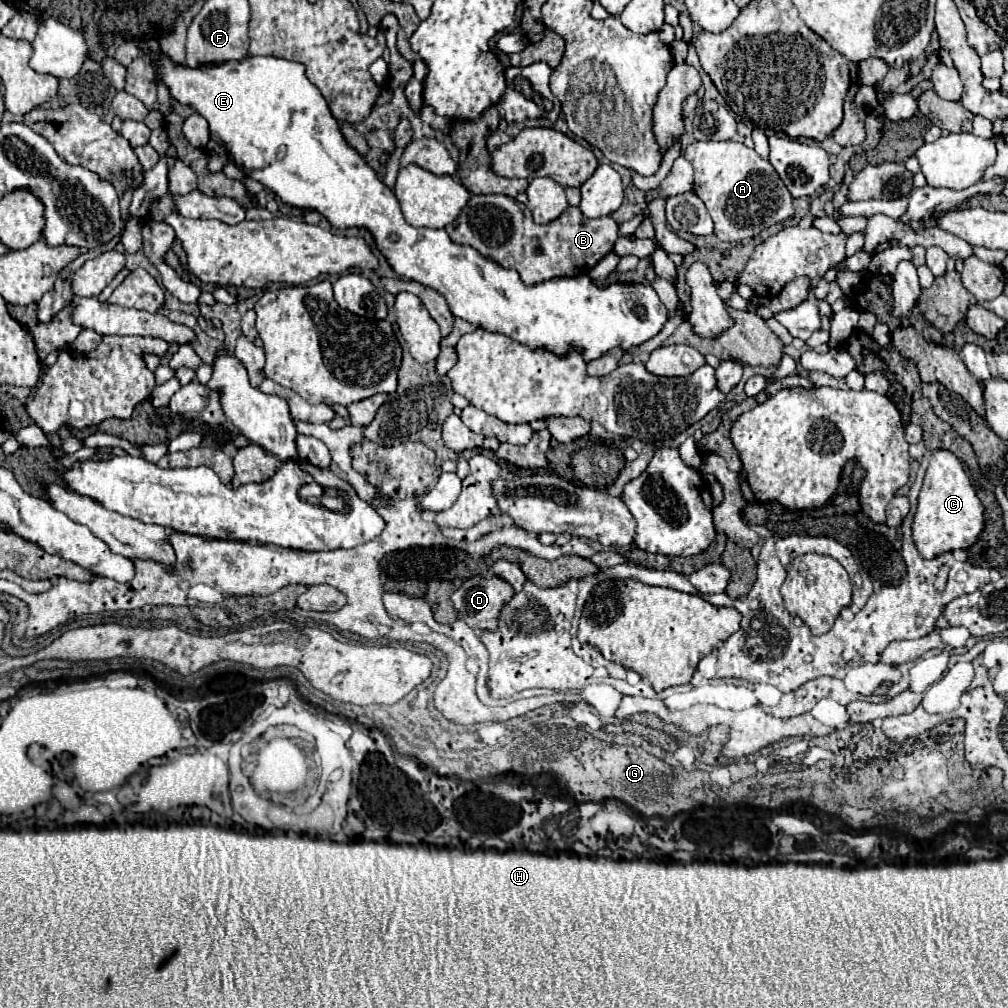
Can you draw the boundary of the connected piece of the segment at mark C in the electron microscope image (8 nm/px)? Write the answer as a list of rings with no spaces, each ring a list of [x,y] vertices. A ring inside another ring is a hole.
[[[937,449],[931,455],[929,469],[919,491],[917,513],[913,519],[913,541],[925,559],[933,559],[945,551],[967,549],[983,529],[983,505],[975,495],[973,483],[967,477],[963,463],[947,449]]]

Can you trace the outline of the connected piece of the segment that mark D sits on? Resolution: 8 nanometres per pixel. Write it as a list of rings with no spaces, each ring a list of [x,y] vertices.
[[[475,575],[471,579],[465,579],[463,585],[451,595],[451,601],[455,605],[455,609],[459,611],[461,619],[471,627],[471,629],[495,629],[497,627],[497,617],[499,617],[499,611],[501,607],[513,597],[513,589],[511,585],[507,585],[507,581],[503,581],[501,577],[481,577],[481,575]]]

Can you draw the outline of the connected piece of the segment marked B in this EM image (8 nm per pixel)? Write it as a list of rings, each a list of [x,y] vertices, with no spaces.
[[[471,195],[459,217],[449,223],[445,231],[451,241],[471,245],[483,257],[503,265],[503,269],[515,269],[525,285],[537,285],[539,281],[549,281],[551,277],[577,277],[579,273],[589,273],[609,251],[613,251],[617,241],[617,223],[611,217],[587,219],[579,207],[567,207],[555,221],[539,225],[533,221],[531,211],[523,203],[507,195]]]

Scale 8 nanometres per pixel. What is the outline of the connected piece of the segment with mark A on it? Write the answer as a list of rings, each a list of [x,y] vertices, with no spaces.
[[[695,141],[683,155],[695,169],[693,191],[705,203],[719,241],[739,243],[793,217],[793,197],[773,165],[739,141]]]

